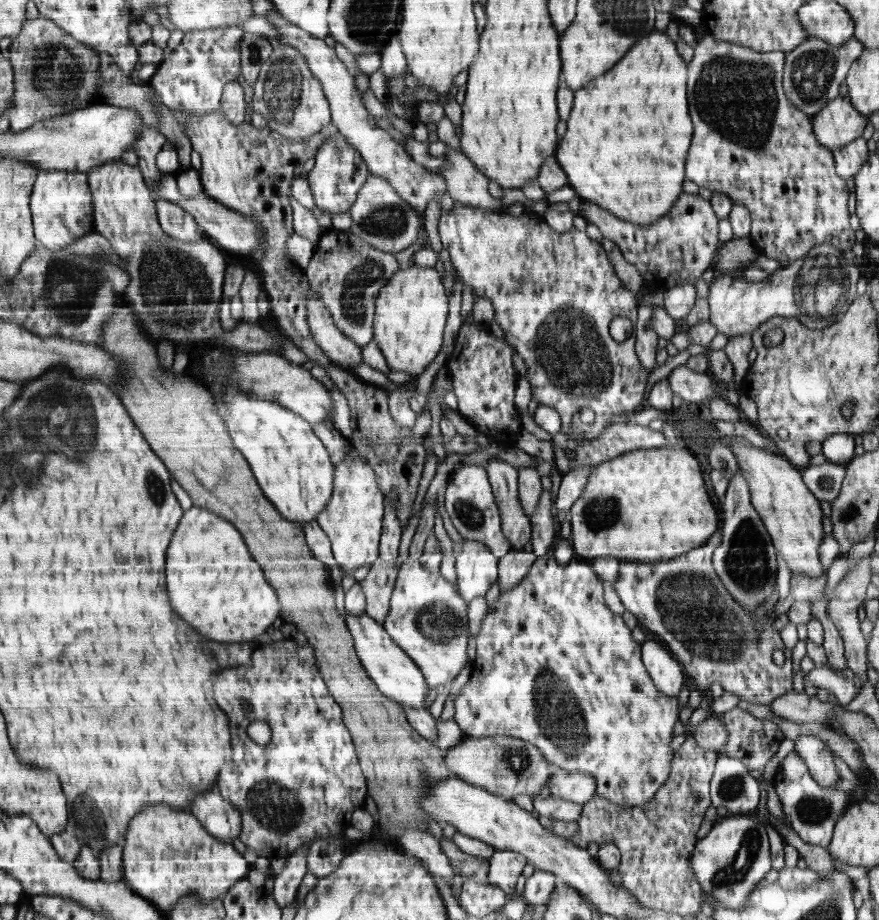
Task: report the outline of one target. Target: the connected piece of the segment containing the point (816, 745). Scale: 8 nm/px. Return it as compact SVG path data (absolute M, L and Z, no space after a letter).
M800 736L794 740L793 754L801 757L808 766L811 778L822 788L838 788L840 782L840 774L834 764L834 754L825 745L823 740L813 736Z

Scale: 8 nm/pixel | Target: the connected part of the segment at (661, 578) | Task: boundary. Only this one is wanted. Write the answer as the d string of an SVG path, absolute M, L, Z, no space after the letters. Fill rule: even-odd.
M717 532L706 542L706 548L698 548L698 552L690 552L690 556L678 556L676 559L661 563L620 562L619 576L614 582L614 590L625 610L634 614L640 626L649 630L652 638L674 656L682 666L684 674L692 678L692 682L698 686L698 690L708 692L710 686L718 682L724 691L736 693L742 701L770 705L783 694L793 690L793 652L786 648L780 638L780 632L774 629L774 621L766 623L766 627L761 631L757 631L754 624L758 618L766 616L781 599L778 597L778 589L775 589L771 597L759 604L755 610L742 608L722 584L721 577L713 567L712 556L721 546L722 540L722 533ZM775 650L784 653L785 661L782 666L776 666L772 659Z

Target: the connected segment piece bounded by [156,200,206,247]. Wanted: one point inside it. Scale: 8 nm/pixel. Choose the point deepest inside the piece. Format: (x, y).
(175, 221)

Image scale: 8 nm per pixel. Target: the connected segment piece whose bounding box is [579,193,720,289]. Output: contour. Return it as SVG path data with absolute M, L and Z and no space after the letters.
M682 193L664 219L656 224L637 226L626 220L618 220L606 209L583 198L579 214L586 222L595 225L600 233L616 243L622 256L636 266L638 272L648 283L670 289L685 283L698 283L698 278L708 270L720 246L718 238L718 217L713 206L700 195Z

